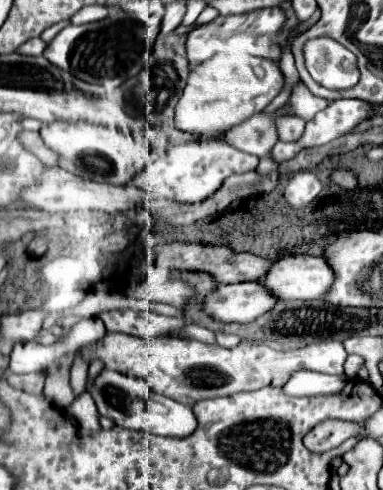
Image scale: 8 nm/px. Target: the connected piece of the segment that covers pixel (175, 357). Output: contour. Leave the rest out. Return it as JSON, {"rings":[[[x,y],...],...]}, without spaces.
{"rings":[[[108,332],[102,340],[90,344],[88,360],[100,358],[110,370],[120,370],[128,376],[138,376],[152,386],[158,394],[170,396],[180,404],[192,406],[198,400],[212,396],[230,396],[236,392],[260,390],[264,386],[282,386],[292,372],[308,368],[324,374],[342,374],[346,362],[346,350],[342,342],[314,342],[306,348],[292,352],[274,352],[266,344],[240,342],[234,348],[222,348],[218,344],[204,344],[198,340],[180,338],[140,338],[128,334]]]}

